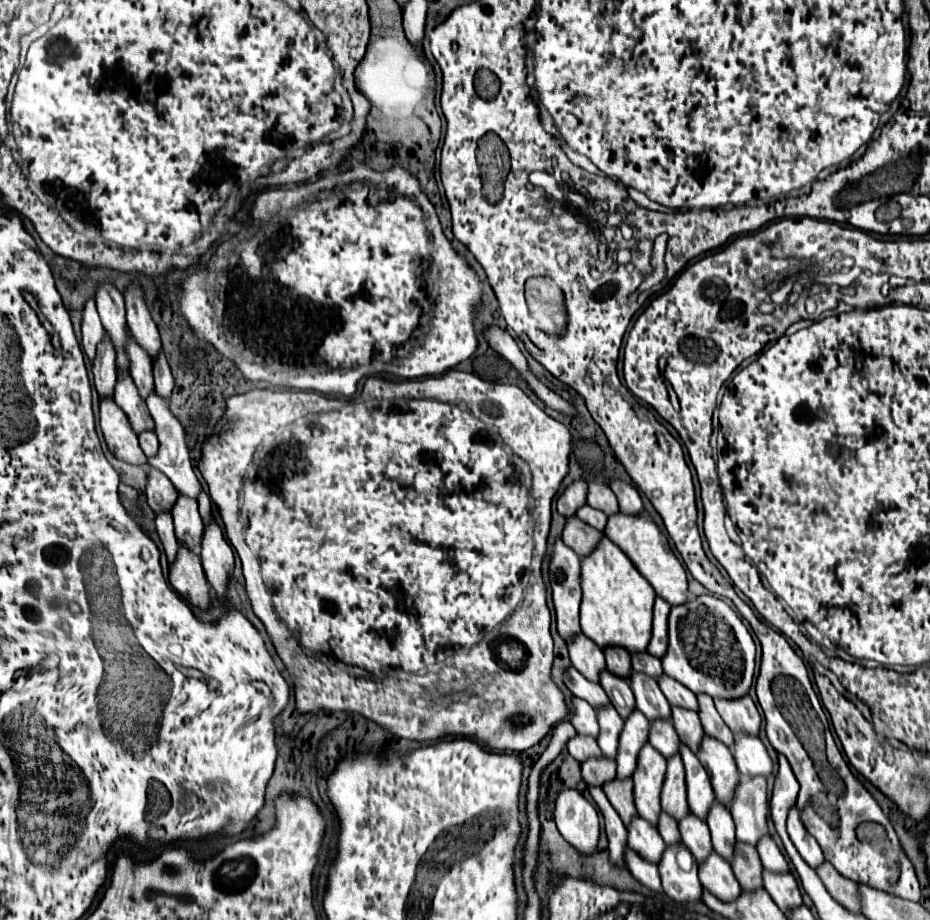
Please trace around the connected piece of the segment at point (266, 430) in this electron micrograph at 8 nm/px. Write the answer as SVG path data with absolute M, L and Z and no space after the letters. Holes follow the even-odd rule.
M451 369L439 377L399 383L385 381L385 377L375 375L365 381L363 389L355 397L325 397L315 391L277 393L273 389L251 389L249 393L229 397L223 417L219 417L213 433L205 437L201 445L201 459L197 467L209 485L209 495L219 507L227 537L241 560L251 607L263 621L277 655L293 677L297 713L305 715L315 709L351 711L361 713L399 737L433 741L443 735L461 735L477 739L489 749L497 751L525 751L545 739L549 731L569 715L565 695L551 677L555 659L554 642L549 631L551 613L545 601L547 587L541 572L551 525L551 501L559 491L561 481L569 473L569 455L571 431L539 409L517 385L489 383L473 373L457 369ZM271 395L289 395L291 399L275 403L275 413L281 415L273 415L271 409L265 409L263 421L259 421L259 407L273 405L267 399ZM267 417L279 417L281 423L273 423ZM515 457L521 457L529 465L529 489L521 481L521 469L515 465Z

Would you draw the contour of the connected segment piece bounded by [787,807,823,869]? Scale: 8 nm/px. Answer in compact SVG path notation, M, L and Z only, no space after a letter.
M793 807L793 811L789 813L787 831L789 831L789 837L791 837L793 845L797 847L799 855L803 857L803 861L805 861L811 869L817 869L817 867L823 863L823 853L821 853L817 841L803 829L803 823L799 821L797 807Z

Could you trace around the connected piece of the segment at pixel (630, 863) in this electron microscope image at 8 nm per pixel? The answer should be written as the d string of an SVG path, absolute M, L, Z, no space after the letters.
M627 849L625 853L625 859L627 859L627 867L631 871L631 875L647 889L655 891L655 893L661 893L661 879L659 879L659 871L657 871L657 865L653 863L647 863L645 859L641 859L635 851Z

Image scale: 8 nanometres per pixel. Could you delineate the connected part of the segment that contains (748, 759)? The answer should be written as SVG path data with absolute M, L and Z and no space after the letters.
M737 735L733 745L733 757L737 763L737 769L741 771L743 779L751 777L769 777L773 771L773 761L761 743L761 739L751 735Z

